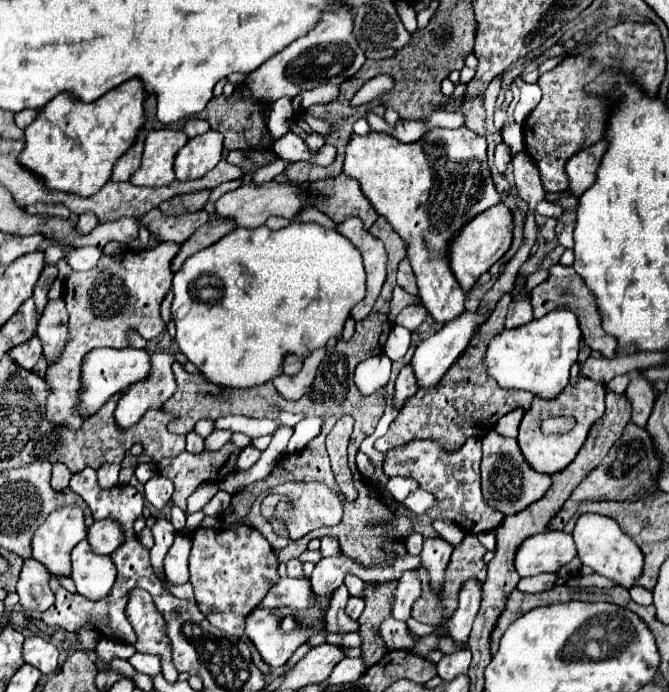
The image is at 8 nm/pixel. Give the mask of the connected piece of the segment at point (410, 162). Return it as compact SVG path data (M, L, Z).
M434 128L428 130L428 140L422 138L412 144L404 144L382 132L370 132L366 136L352 134L346 144L342 172L360 182L362 192L374 204L376 212L390 220L406 240L408 258L418 282L418 296L430 316L440 324L448 324L466 312L466 296L460 292L450 268L446 268L446 256L442 252L446 252L446 244L470 216L500 202L486 164L486 138L468 128Z

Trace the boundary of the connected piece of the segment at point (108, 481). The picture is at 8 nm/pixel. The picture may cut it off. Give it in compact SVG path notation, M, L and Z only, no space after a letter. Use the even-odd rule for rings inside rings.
M106 464L102 465L98 473L98 484L104 488L104 490L110 490L114 486L118 486L118 476L121 466L110 464L109 467Z

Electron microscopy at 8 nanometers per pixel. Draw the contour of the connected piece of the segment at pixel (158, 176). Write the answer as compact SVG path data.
M150 130L142 154L142 166L130 178L136 186L162 188L174 182L174 158L178 150L188 142L182 130Z

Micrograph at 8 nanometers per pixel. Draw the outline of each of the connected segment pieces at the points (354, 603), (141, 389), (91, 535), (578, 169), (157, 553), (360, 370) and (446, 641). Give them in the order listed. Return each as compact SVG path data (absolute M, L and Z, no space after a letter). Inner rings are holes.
M350 598L348 600L348 606L346 606L346 614L352 618L352 620L358 620L358 616L362 614L364 610L364 600L362 598Z
M154 352L150 356L150 372L146 380L138 380L130 384L118 400L114 420L120 430L128 430L134 426L150 408L162 408L162 404L176 390L174 374L172 374L172 354Z
M100 520L88 528L86 540L90 542L92 552L112 554L118 548L118 544L122 544L122 528L112 524L112 520Z
M600 140L590 148L584 148L576 152L566 164L566 172L570 176L570 190L576 198L582 196L582 192L586 192L596 182L596 170L600 168L602 156L608 150L606 144L606 140Z
M158 514L156 524L152 526L152 534L154 534L154 540L156 540L154 548L150 550L152 568L154 568L156 576L162 580L164 590L170 592L170 582L168 582L168 578L164 576L164 566L162 566L162 562L164 562L164 556L166 556L166 552L170 550L174 538L176 538L176 530L174 530L174 526L170 524L170 520L164 518L164 514Z
M386 354L372 356L356 366L354 382L362 396L372 396L388 384L390 378L390 358Z
M449 636L443 637L438 645L438 650L440 650L443 654L452 654L454 652L458 652L458 650L464 650L464 648L468 648L468 644L458 646L458 644L455 644L453 639Z

